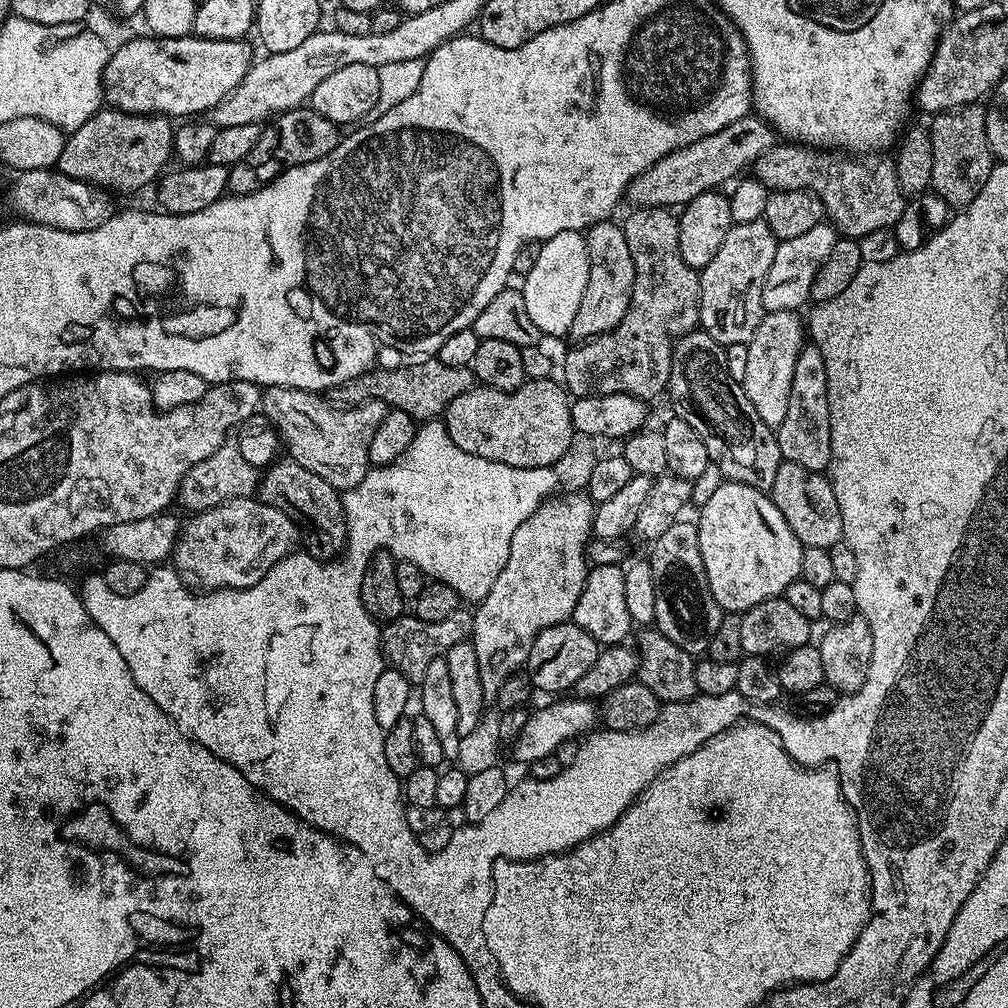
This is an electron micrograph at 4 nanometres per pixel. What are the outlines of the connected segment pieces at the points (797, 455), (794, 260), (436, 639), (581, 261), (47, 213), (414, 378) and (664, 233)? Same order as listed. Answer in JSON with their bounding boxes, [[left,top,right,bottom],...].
[[775,343,832,473],[762,222,837,313],[380,610,472,681],[522,230,590,337],[12,168,114,232],[335,358,474,422],[562,208,700,402]]

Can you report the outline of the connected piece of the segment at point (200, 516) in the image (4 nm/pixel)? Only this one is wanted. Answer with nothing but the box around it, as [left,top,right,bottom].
[170,496,298,590]

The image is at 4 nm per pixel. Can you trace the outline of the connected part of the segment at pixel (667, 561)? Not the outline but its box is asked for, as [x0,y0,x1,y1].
[650,519,722,658]

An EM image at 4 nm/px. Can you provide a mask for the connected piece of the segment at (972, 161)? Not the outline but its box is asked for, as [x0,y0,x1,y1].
[930,103,994,210]

